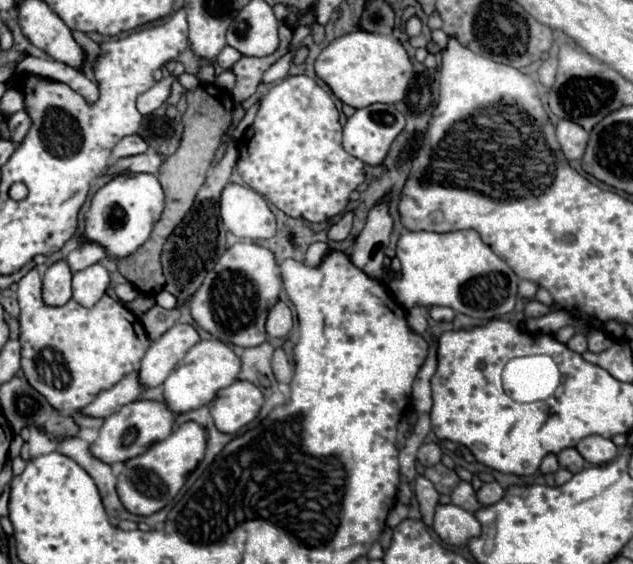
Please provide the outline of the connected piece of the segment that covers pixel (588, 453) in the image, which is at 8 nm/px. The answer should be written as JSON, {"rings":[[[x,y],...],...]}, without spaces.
{"rings":[[[587,436],[577,444],[577,452],[589,462],[589,464],[605,464],[611,462],[617,456],[617,448],[611,440],[603,436]]]}

